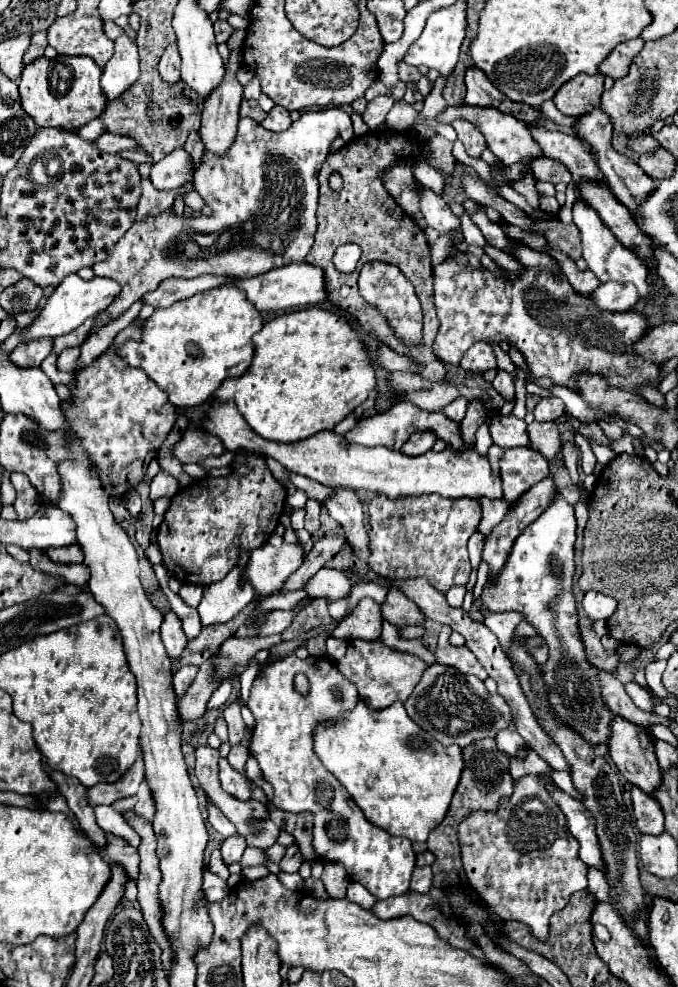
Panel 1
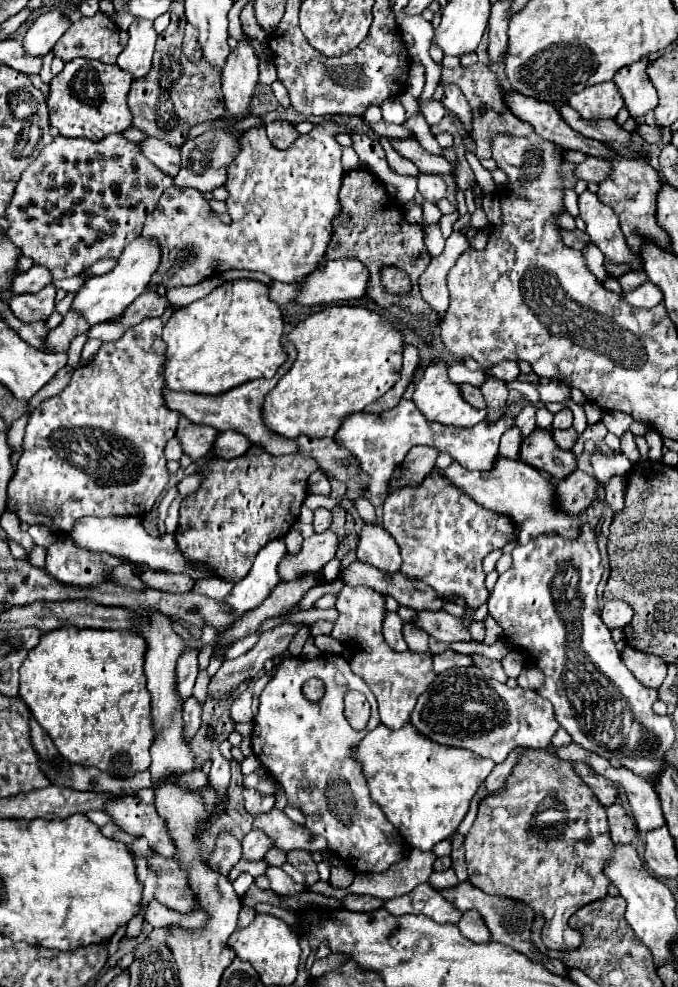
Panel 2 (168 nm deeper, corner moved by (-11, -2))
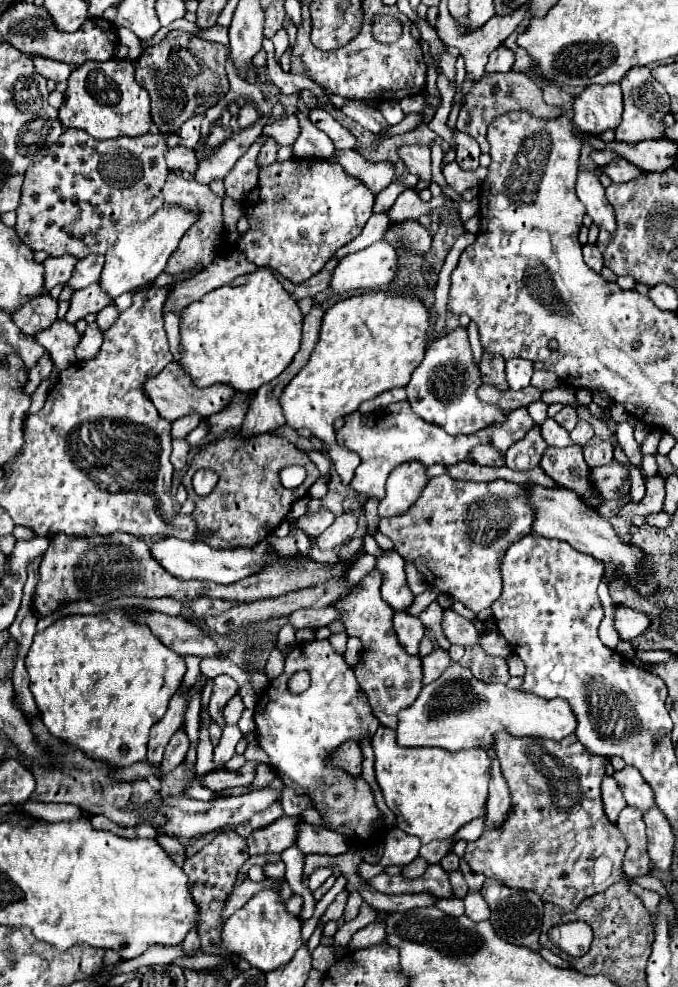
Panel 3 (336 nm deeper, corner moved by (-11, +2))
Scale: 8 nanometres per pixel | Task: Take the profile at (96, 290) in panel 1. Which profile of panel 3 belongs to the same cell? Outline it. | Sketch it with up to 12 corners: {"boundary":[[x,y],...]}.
{"boundary":[[162,206],[122,230],[100,276],[112,300],[164,270],[196,216]]}

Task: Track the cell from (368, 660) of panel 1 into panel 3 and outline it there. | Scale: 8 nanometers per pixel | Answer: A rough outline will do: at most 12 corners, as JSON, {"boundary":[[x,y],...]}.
{"boundary":[[368,572],[332,606],[362,640],[354,666],[380,724],[424,686],[422,662],[392,628],[394,610]]}

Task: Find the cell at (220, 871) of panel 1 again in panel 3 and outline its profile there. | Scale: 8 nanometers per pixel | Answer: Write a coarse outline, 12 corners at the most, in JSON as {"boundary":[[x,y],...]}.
{"boundary":[[266,862],[266,876],[284,878],[284,862]]}

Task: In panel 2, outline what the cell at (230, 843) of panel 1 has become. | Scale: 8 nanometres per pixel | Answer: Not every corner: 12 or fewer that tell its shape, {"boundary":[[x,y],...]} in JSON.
{"boundary":[[258,830],[242,840],[246,860],[264,860],[274,842]]}

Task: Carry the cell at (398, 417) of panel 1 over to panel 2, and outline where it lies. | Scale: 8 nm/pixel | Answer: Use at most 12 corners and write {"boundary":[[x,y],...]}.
{"boundary":[[412,400],[350,414],[334,436],[384,496],[412,446],[490,470],[514,416],[454,428],[426,420]]}

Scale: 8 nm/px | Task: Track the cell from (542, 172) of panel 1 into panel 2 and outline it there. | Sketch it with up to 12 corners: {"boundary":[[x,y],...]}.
{"boundary":[[588,156],[576,170],[580,180],[604,182],[610,162]]}

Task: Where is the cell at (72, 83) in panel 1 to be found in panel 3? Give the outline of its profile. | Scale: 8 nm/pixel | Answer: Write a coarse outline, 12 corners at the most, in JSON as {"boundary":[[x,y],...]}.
{"boundary":[[130,60],[68,76],[64,128],[96,140],[150,130],[150,98]]}

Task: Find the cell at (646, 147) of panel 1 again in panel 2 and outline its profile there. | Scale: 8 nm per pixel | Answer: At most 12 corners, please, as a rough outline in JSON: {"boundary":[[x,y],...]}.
{"boundary":[[568,104],[562,120],[586,138],[630,146],[630,134],[614,120],[582,120]]}

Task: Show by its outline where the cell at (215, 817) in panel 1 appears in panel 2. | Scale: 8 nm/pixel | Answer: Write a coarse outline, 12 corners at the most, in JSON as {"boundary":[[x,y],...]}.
{"boundary":[[218,746],[210,750],[210,784],[226,800],[230,762]]}

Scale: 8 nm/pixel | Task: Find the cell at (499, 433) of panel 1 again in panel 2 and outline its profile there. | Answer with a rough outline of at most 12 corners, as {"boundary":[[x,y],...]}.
{"boundary":[[546,430],[520,446],[520,460],[556,480],[576,470],[576,456]]}

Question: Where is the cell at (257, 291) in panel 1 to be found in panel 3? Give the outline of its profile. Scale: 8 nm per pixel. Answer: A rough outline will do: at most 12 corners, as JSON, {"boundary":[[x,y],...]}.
{"boundary":[[378,240],[344,256],[328,288],[336,294],[388,286],[398,252]]}

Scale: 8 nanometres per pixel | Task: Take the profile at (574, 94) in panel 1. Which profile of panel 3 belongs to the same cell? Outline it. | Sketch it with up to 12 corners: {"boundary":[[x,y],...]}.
{"boundary":[[618,84],[588,86],[574,100],[580,132],[602,134],[622,118]]}

